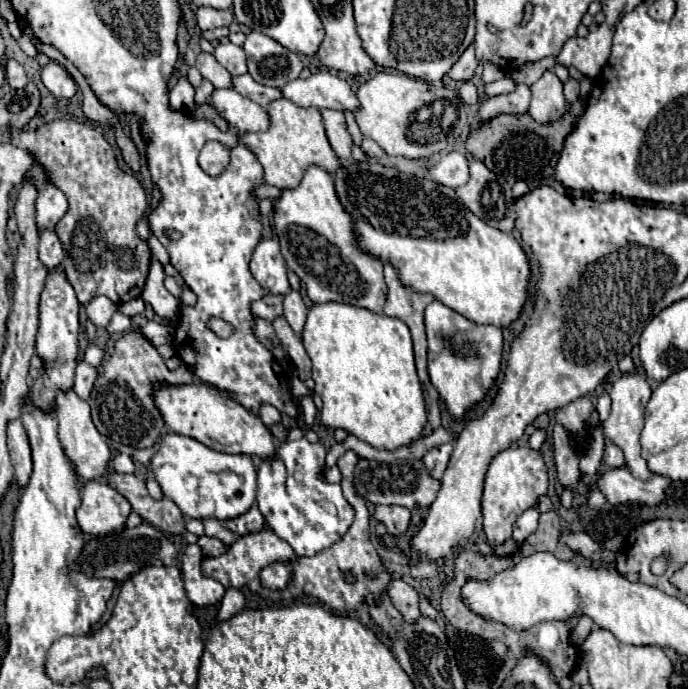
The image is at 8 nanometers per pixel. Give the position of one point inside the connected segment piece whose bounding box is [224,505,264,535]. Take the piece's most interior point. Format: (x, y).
(252, 521)

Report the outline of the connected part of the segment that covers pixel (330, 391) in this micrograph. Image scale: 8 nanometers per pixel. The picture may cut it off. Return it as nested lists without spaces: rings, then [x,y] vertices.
[[[314,303],[308,309],[302,343],[312,359],[314,391],[320,393],[324,407],[320,419],[326,427],[346,429],[376,449],[398,449],[416,441],[426,425],[422,387],[414,367],[410,329],[396,317],[374,313],[346,303]]]

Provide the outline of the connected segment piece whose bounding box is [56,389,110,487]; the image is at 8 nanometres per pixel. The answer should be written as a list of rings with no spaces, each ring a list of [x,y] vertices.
[[[74,389],[60,391],[60,395],[56,395],[56,413],[58,413],[58,437],[60,437],[60,443],[62,443],[68,459],[74,463],[76,475],[80,477],[80,487],[86,481],[102,477],[108,471],[110,449],[108,449],[106,441],[102,439],[102,435],[96,431],[94,423],[92,423],[88,401],[80,399],[74,393]]]

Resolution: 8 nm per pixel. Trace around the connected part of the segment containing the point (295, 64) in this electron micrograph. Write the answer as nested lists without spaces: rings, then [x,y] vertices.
[[[260,31],[248,33],[244,51],[248,57],[248,73],[252,75],[252,79],[276,89],[296,79],[304,67],[296,53],[288,51]]]

